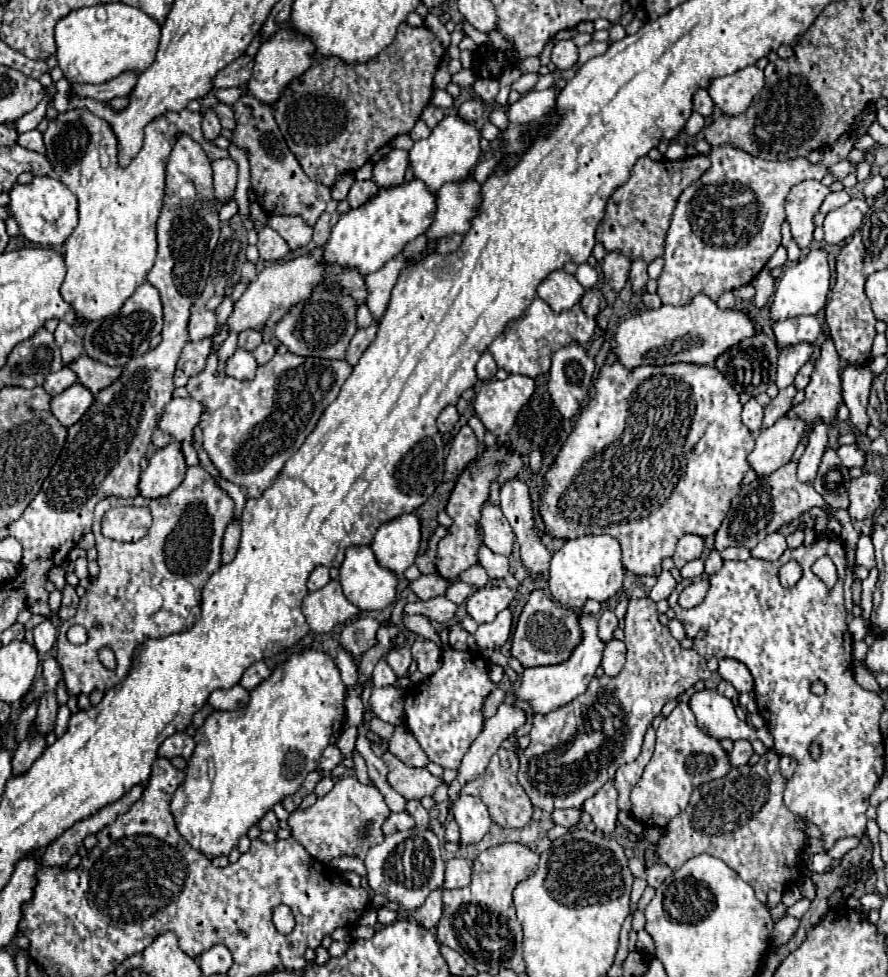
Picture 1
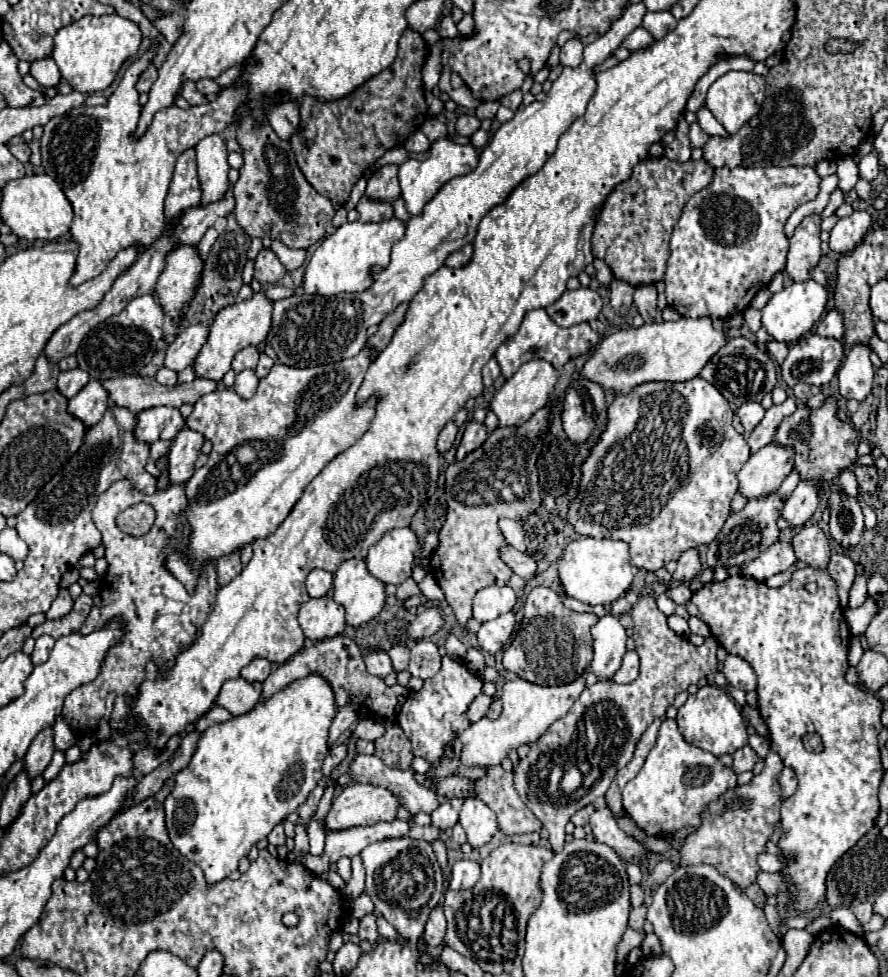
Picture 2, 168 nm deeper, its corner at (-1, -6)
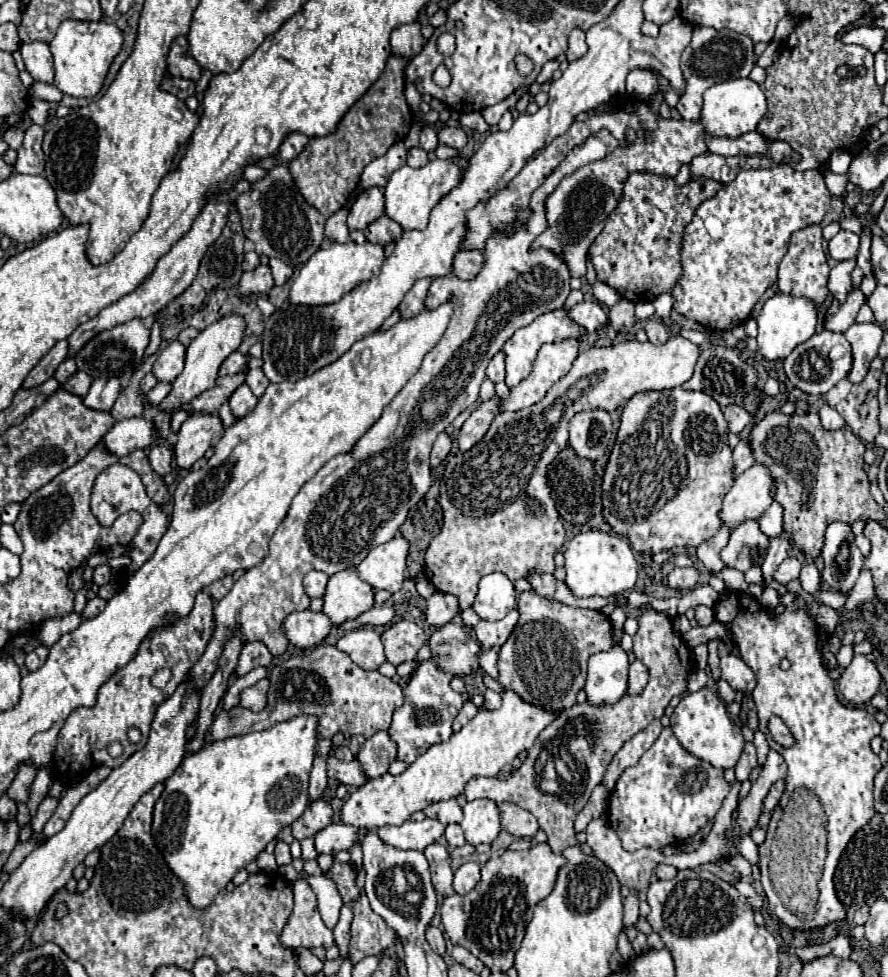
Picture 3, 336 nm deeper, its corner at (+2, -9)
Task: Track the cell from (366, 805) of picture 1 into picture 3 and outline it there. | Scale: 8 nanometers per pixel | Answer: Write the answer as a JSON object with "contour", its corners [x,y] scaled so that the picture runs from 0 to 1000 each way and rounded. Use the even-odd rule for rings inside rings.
{"contour":[[[546,690],[547,703],[564,709],[566,722],[557,728],[539,726],[539,730],[517,748],[510,750],[503,760],[483,765],[470,775],[465,783],[452,793],[429,793],[416,797],[400,812],[395,812],[384,828],[386,842],[400,844],[404,849],[425,849],[429,844],[452,844],[467,830],[479,828],[479,824],[501,820],[521,812],[521,806],[533,795],[557,795],[571,781],[575,781],[587,769],[598,767],[605,752],[627,734],[623,728],[591,720],[582,709],[569,707],[555,694]]]}

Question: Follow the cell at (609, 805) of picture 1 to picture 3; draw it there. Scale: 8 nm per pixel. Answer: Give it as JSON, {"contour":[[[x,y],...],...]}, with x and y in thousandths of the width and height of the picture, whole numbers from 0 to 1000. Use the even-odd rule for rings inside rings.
{"contour":[[[668,838],[661,844],[659,853],[661,853],[661,865],[668,869],[670,877],[677,879],[695,896],[699,906],[706,906],[713,912],[726,912],[731,908],[731,904],[733,904],[735,889],[749,879],[749,875],[744,871],[738,871],[738,869],[720,869],[720,871],[713,871],[713,873],[704,871],[699,867],[699,861],[697,861],[695,853],[679,838]]]}

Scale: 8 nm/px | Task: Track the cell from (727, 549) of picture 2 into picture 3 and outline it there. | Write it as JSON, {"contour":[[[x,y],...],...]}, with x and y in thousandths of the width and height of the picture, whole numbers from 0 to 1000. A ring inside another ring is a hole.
{"contour":[[[852,533],[834,535],[821,550],[819,560],[812,564],[812,572],[819,580],[834,586],[848,578],[857,578],[866,560],[866,552],[857,546]]]}

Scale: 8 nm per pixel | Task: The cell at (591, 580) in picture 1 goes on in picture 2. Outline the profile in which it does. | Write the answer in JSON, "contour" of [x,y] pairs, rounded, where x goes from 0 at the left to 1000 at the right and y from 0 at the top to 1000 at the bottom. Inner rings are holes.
{"contour":[[[651,551],[635,561],[628,573],[628,590],[637,610],[664,620],[671,620],[671,618],[687,620],[698,610],[703,610],[712,598],[712,579],[707,573],[707,559],[698,553]]]}

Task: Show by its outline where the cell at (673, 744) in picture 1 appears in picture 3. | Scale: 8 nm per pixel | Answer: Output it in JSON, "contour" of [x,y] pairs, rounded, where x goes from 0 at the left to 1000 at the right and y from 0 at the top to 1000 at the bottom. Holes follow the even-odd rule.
{"contour":[[[747,744],[742,756],[722,773],[720,781],[704,787],[695,797],[684,822],[684,838],[704,871],[724,867],[744,871],[753,865],[769,863],[801,842],[821,808],[823,803],[816,799],[812,787],[771,769],[758,746]]]}

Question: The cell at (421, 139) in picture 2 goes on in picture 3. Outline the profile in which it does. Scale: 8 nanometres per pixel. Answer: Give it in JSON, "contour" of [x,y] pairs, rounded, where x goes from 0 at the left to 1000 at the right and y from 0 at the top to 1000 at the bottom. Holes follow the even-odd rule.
{"contour":[[[467,150],[467,153],[463,153],[461,157],[458,157],[458,169],[463,169],[463,171],[474,171],[474,169],[479,169],[483,163],[481,163],[481,157],[474,153],[474,150]]]}

